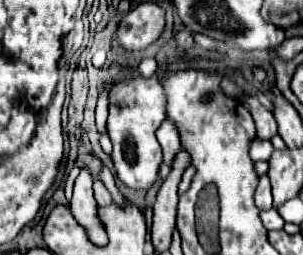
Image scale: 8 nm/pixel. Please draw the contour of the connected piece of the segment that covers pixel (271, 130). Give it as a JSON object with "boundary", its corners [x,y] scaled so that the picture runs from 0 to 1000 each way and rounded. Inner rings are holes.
{"boundary":[[[815,373],[802,400],[815,412],[822,443],[835,451],[855,545],[894,545],[901,529],[914,529],[914,482],[901,475],[894,435],[881,435],[838,376]]]}

